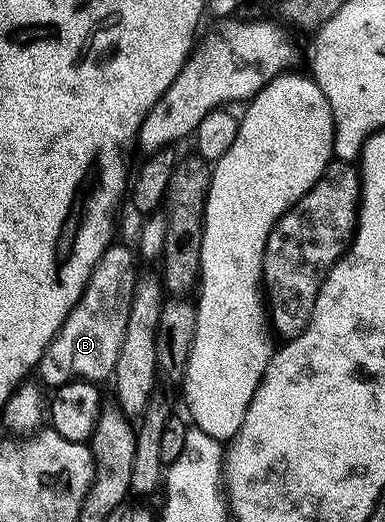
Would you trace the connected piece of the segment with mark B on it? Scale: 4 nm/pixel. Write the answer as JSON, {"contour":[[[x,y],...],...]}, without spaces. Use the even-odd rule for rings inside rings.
{"contour":[[[112,244],[102,253],[96,268],[92,268],[92,276],[88,276],[88,284],[84,288],[80,300],[72,308],[72,312],[68,312],[60,332],[56,332],[52,344],[48,344],[44,356],[38,362],[36,374],[37,377],[42,377],[41,385],[43,387],[57,388],[79,380],[102,384],[105,378],[107,381],[113,375],[117,357],[120,356],[120,344],[124,344],[124,328],[128,328],[128,312],[132,304],[134,285],[138,283],[140,277],[139,259],[136,257],[135,251],[131,247],[130,251],[128,247],[118,245]]]}

